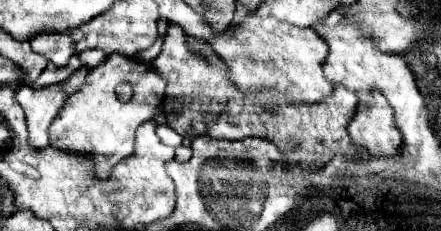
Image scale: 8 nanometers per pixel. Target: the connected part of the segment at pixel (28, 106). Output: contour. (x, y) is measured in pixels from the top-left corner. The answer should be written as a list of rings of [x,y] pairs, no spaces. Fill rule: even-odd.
[[[22,85],[16,89],[16,99],[26,113],[28,131],[34,129],[30,133],[30,143],[34,143],[34,147],[48,145],[48,127],[56,117],[58,109],[62,107],[64,95],[66,93],[60,91],[56,85],[42,89],[32,89],[28,85]]]

